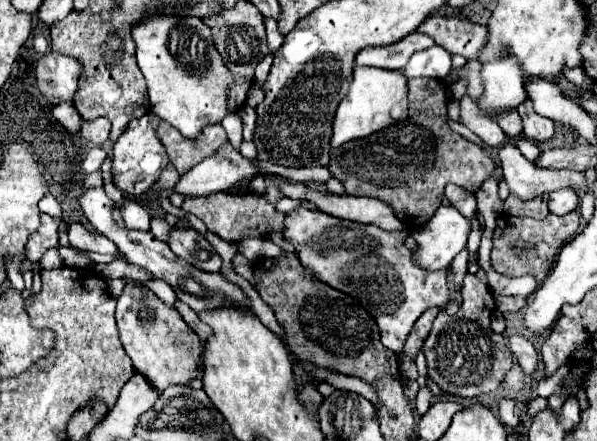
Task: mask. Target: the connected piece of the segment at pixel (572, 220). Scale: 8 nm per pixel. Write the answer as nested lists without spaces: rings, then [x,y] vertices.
[[[570,212],[566,216],[554,216],[548,214],[546,220],[534,220],[534,218],[516,218],[510,214],[500,214],[496,220],[496,230],[492,236],[492,268],[504,276],[536,276],[538,282],[542,282],[548,272],[552,270],[556,256],[560,248],[574,238],[580,226],[580,212]]]

